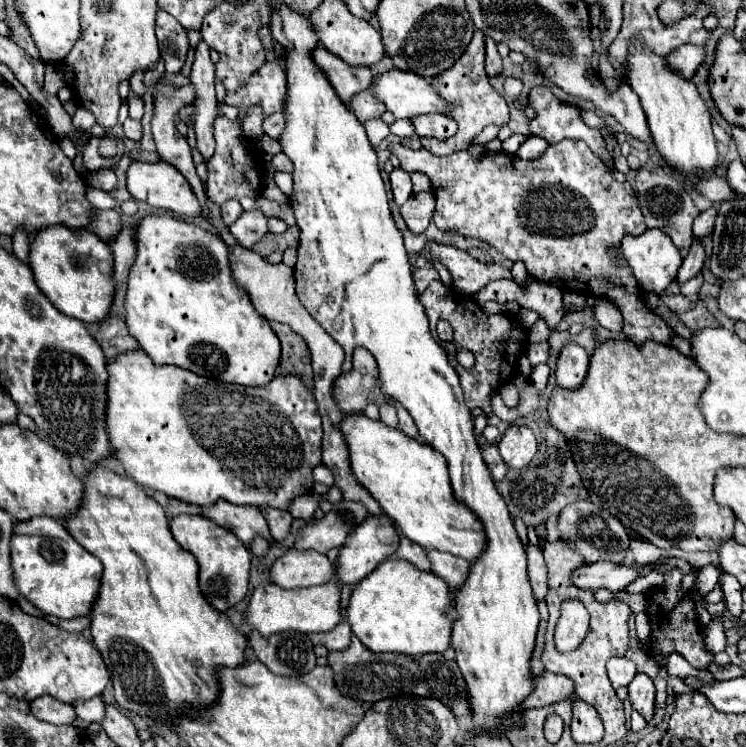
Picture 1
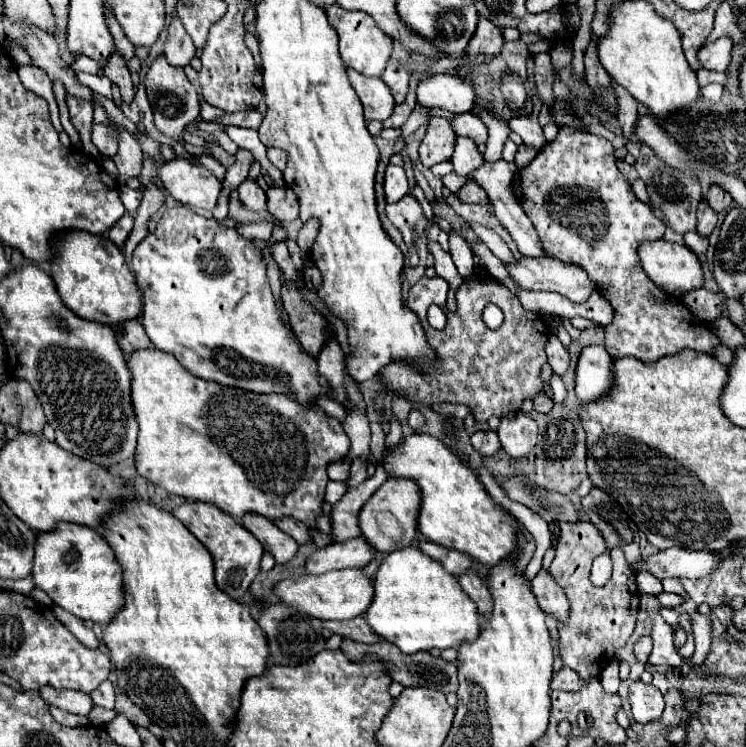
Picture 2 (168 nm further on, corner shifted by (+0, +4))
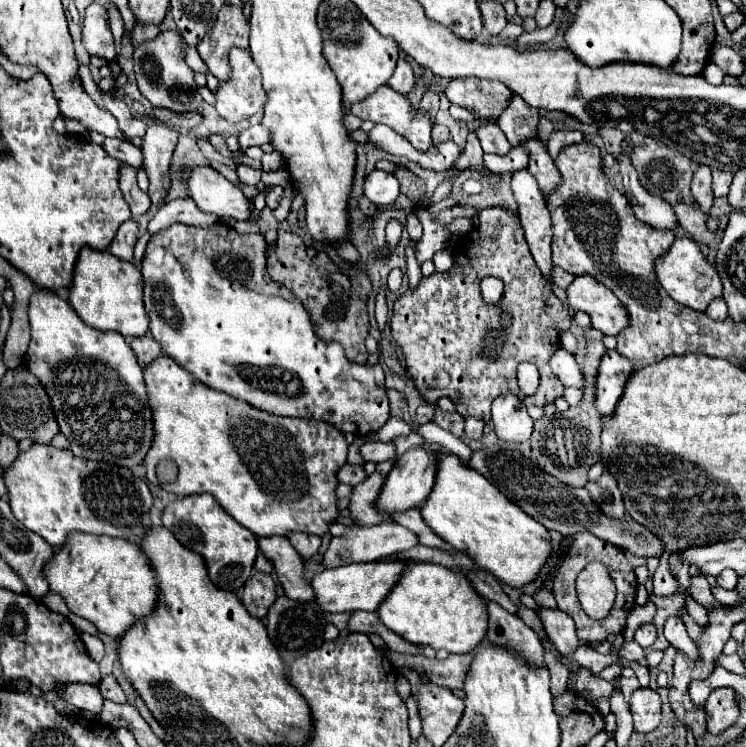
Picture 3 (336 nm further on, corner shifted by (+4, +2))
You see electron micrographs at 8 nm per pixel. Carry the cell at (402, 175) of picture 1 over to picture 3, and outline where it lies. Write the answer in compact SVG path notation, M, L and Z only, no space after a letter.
M373 170L367 174L363 184L363 194L377 206L389 206L399 196L399 182L393 174Z

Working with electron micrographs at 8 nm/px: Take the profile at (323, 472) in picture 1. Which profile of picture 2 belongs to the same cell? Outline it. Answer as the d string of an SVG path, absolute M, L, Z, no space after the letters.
M339 460L339 462L329 464L327 476L329 476L331 480L341 480L341 482L347 480L347 478L349 478L349 462L347 462L347 460Z

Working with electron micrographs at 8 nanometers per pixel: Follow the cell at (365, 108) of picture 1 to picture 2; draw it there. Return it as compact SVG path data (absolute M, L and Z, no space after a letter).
M393 58L389 60L387 68L385 68L383 74L381 74L381 80L383 80L383 82L387 84L387 88L393 92L393 98L395 98L397 104L401 104L401 102L405 100L405 96L407 96L409 78L411 78L411 74L409 74L405 68L401 68L399 62L393 60Z

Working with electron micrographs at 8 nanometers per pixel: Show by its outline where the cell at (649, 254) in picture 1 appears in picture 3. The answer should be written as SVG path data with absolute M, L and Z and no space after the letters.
M687 236L677 238L675 244L671 246L669 254L665 254L665 256L661 256L657 260L655 272L657 272L657 280L661 282L661 286L665 288L665 292L673 300L685 304L691 310L705 312L707 306L715 298L721 298L723 296L723 284L721 284L721 278L717 276L717 268L707 262L707 258L699 250L697 242L691 240L691 238L687 238Z

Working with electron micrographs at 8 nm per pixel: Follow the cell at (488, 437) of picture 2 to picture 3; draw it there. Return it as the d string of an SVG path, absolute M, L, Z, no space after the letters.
M467 418L465 420L465 434L467 434L467 438L471 438L471 440L481 438L483 426L485 426L485 422L481 422L481 418Z

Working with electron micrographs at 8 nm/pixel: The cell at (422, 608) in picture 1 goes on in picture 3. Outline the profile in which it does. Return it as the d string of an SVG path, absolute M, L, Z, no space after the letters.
M409 562L399 584L377 608L381 622L417 646L443 648L451 654L473 652L485 638L487 614L485 600L469 586L463 574L441 564Z

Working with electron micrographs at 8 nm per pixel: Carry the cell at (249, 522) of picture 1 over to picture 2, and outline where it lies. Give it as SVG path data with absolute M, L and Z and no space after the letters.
M247 512L239 522L263 544L267 552L275 556L277 562L289 562L295 556L299 544L291 536L281 532L269 518L257 516L255 512Z

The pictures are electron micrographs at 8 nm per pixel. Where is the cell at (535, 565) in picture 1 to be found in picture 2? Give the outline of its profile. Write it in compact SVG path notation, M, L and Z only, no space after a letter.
M539 570L537 576L531 580L531 586L537 596L539 608L547 614L553 614L557 620L565 622L569 612L569 600L557 586L557 582L549 576L549 570Z

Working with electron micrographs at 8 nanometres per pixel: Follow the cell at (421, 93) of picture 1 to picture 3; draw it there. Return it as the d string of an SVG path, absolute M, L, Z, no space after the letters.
M457 78L451 80L445 88L449 102L459 104L475 116L493 116L499 118L501 112L509 106L513 92L501 82L481 80L481 78Z

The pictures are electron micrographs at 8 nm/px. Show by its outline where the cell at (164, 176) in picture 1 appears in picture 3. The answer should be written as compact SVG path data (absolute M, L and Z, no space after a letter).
M191 168L189 172L189 194L203 212L217 214L219 218L249 220L253 212L251 200L241 192L241 188L229 182L223 174L205 168Z

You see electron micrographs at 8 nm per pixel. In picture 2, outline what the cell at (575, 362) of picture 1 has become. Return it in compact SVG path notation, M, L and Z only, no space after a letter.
M585 346L577 360L575 394L583 402L597 400L609 390L613 378L611 356L603 346Z

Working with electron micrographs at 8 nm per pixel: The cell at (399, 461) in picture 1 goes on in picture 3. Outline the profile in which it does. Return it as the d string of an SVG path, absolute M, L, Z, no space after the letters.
M439 454L435 486L421 514L431 530L449 542L453 550L465 552L481 570L513 588L535 582L553 552L549 530L509 502L483 474L467 468L455 454Z

